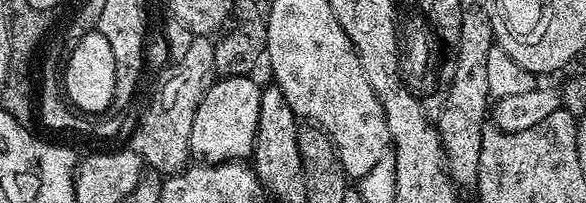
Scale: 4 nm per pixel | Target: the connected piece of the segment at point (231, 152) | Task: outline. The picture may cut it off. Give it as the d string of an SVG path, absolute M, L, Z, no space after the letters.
M222 77L214 81L203 96L191 124L190 155L197 154L202 163L216 164L245 160L252 155L253 142L257 139L259 100L262 87L253 83L252 77Z

